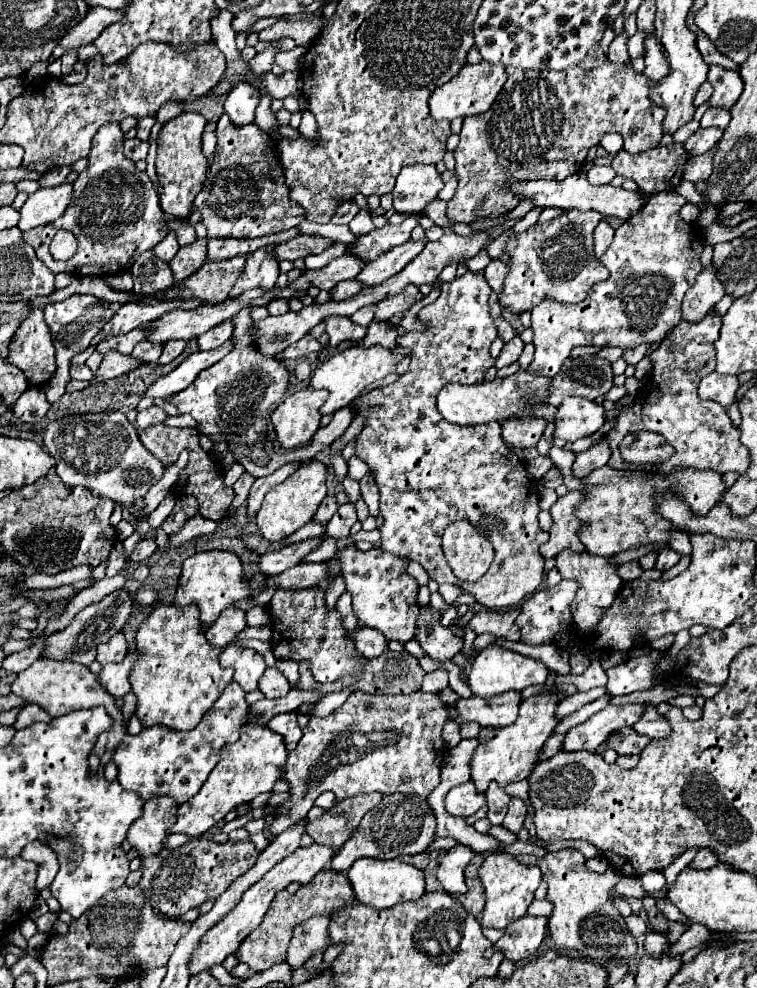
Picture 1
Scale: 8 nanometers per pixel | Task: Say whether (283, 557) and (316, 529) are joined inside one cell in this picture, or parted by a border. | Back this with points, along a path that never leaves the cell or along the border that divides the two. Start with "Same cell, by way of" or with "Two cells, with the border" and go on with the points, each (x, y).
Two cells, with the border (287, 545), (308, 538), (316, 538), (316, 536), (325, 536)

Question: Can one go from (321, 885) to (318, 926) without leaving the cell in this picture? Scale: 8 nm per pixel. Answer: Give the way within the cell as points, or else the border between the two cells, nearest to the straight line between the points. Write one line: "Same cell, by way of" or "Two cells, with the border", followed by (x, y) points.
Two cells, with the border (287, 961), (287, 951), (290, 947), (294, 930), (299, 925), (302, 925), (306, 920), (314, 916), (322, 915), (326, 916), (326, 918), (331, 918)

